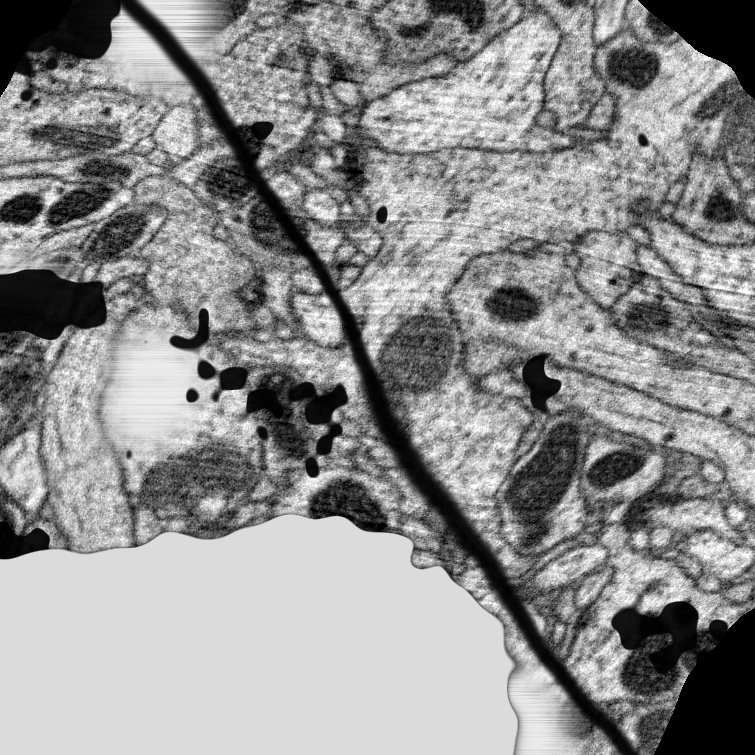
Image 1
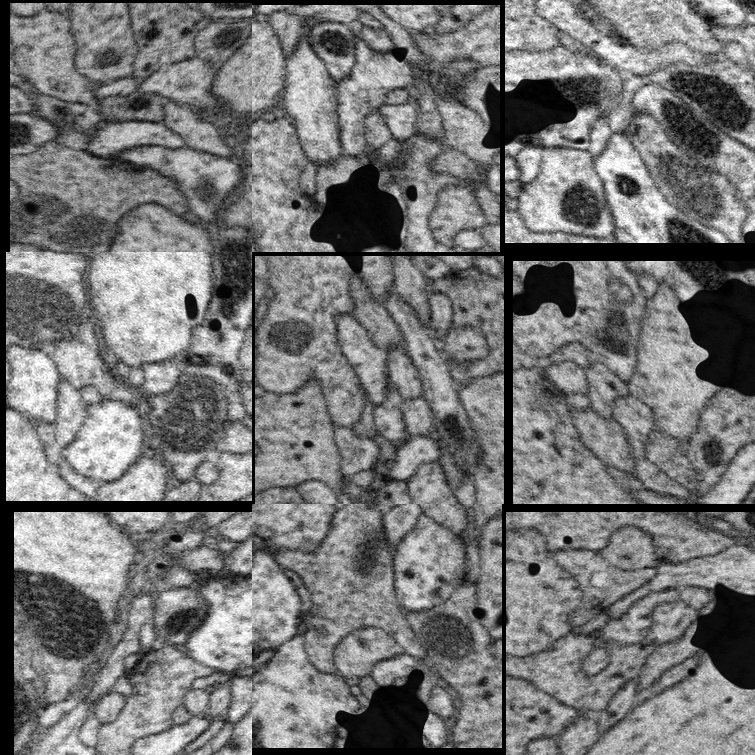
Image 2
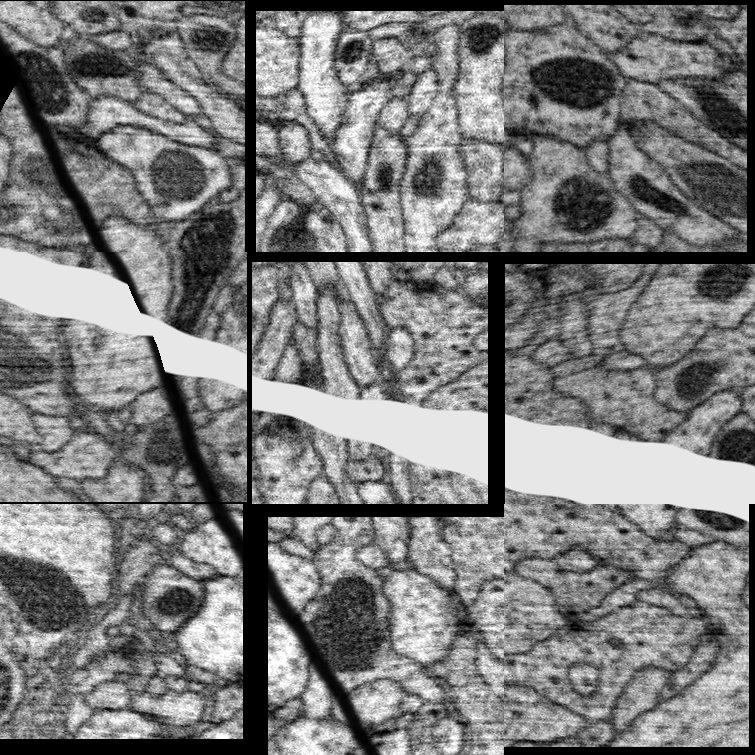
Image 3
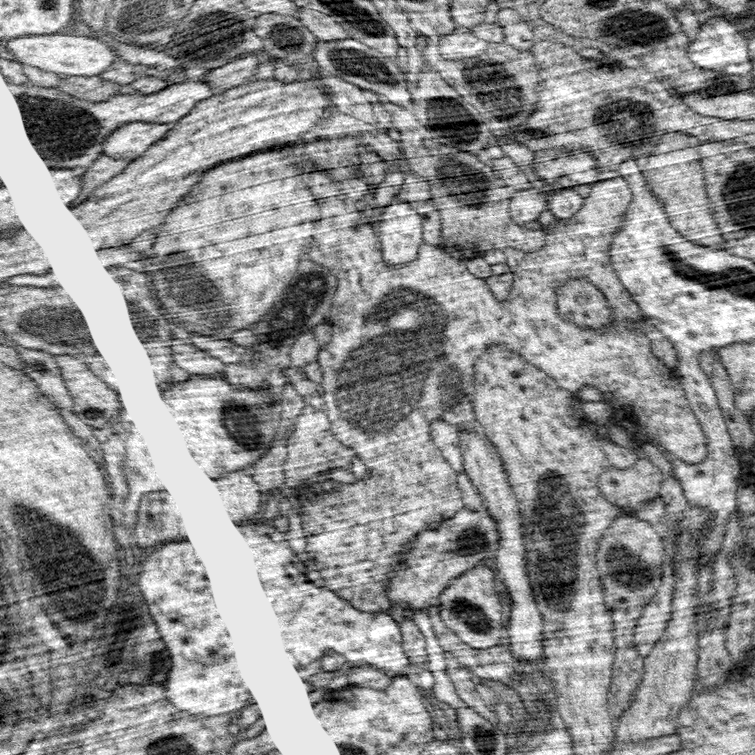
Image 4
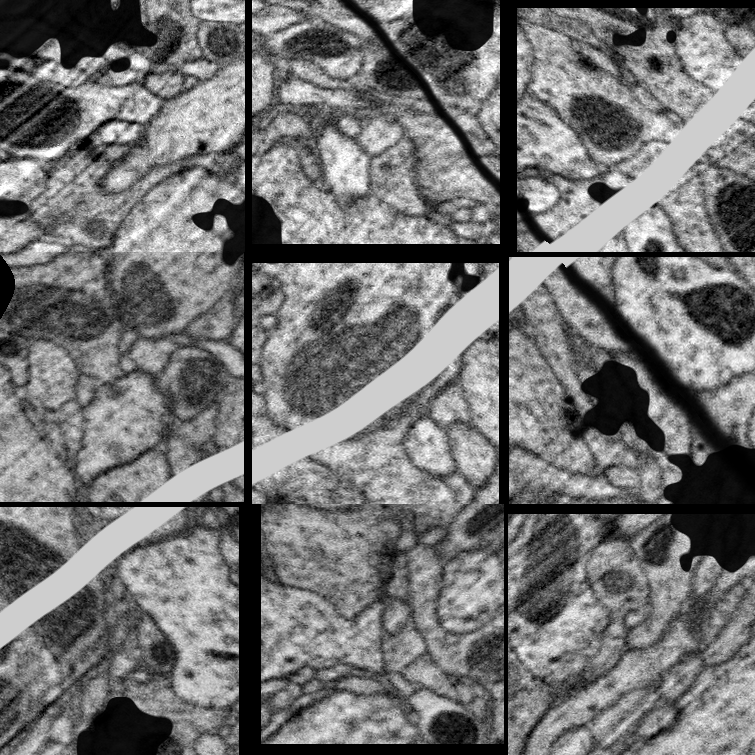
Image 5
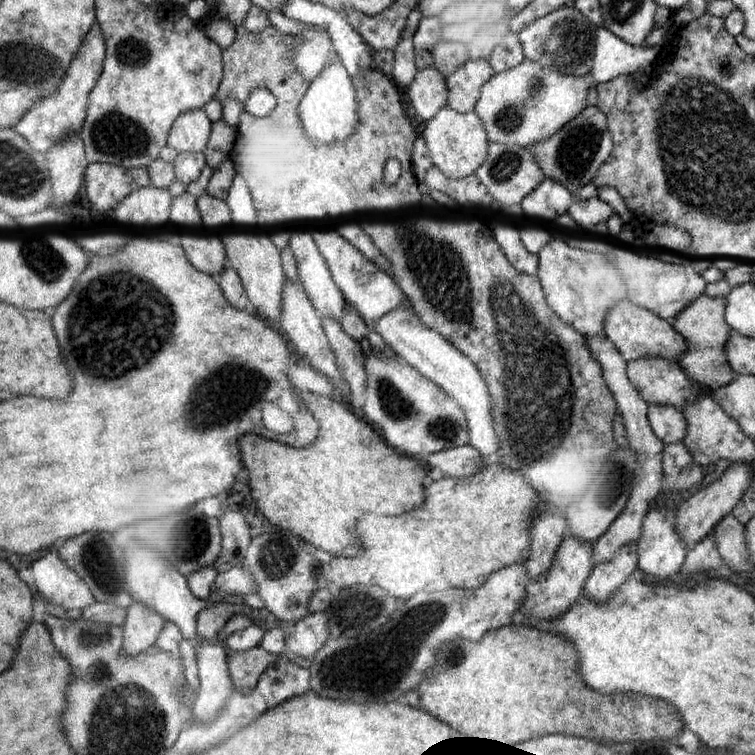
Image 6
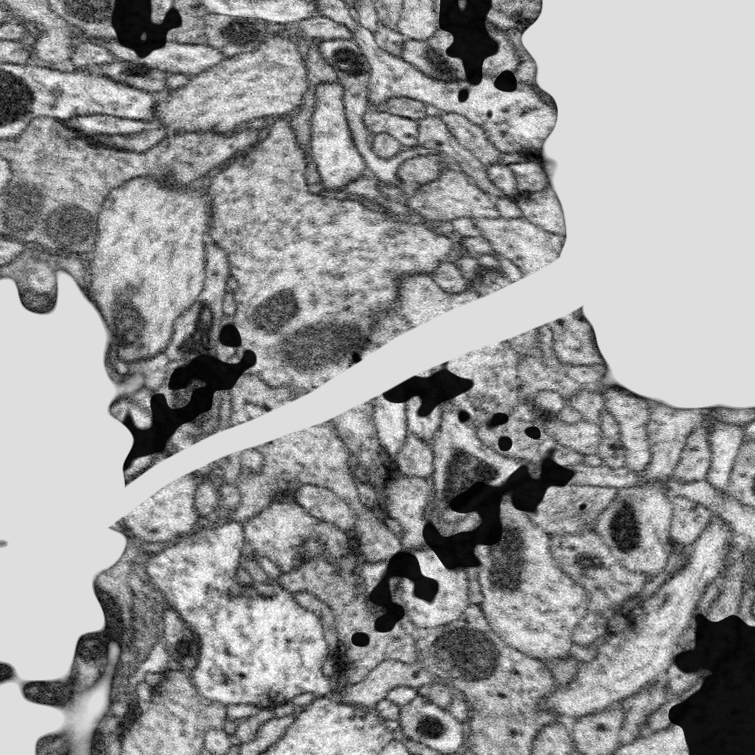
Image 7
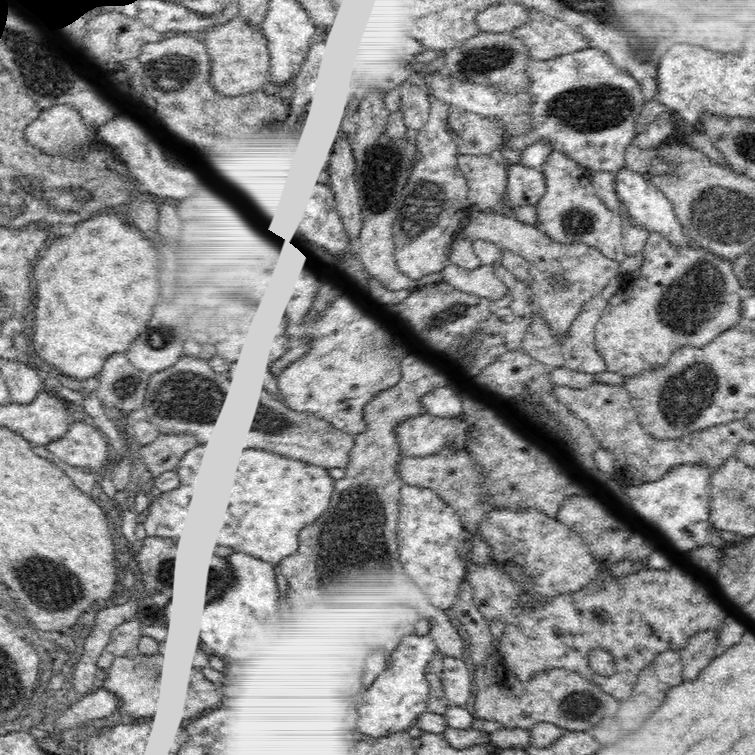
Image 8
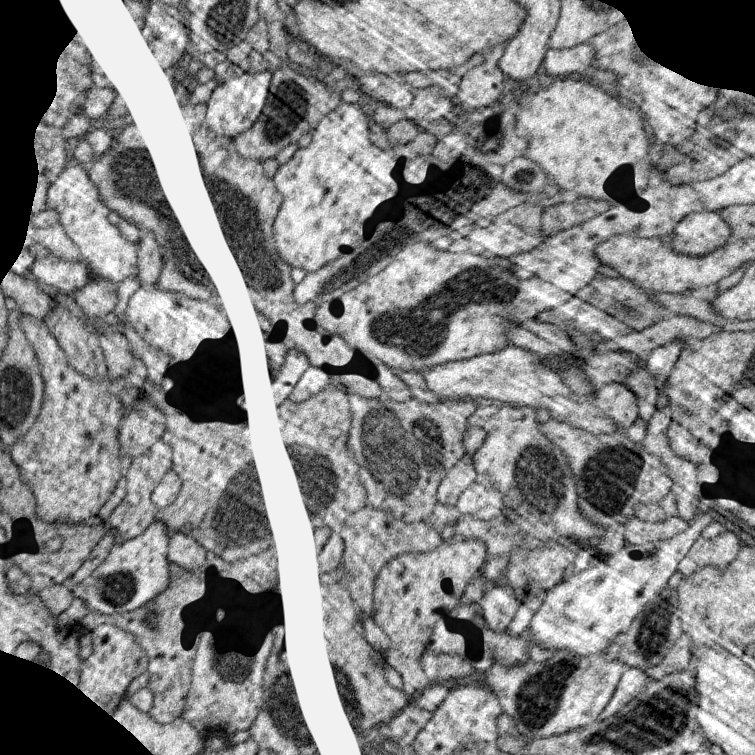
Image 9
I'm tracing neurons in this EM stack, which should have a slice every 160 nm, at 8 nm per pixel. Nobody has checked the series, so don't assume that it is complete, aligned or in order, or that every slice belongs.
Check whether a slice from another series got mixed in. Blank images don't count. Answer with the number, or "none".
6

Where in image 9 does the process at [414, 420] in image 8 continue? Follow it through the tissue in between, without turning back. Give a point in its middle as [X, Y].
[294, 362]

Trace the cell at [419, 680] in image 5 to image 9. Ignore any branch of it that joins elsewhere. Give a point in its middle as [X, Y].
[148, 256]

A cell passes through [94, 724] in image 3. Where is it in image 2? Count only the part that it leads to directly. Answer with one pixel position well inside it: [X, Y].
[152, 753]

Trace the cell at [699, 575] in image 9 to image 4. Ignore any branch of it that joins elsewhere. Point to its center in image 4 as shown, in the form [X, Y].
[460, 45]

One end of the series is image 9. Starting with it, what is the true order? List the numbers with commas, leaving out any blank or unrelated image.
9, 8, 3, 2, 7, 5, 4, 1

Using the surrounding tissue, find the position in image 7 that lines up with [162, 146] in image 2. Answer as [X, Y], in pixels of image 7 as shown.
[143, 121]

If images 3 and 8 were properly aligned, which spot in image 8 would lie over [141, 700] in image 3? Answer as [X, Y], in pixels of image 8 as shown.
[145, 683]

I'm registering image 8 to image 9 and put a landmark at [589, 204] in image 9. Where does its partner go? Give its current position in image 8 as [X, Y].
[139, 268]

